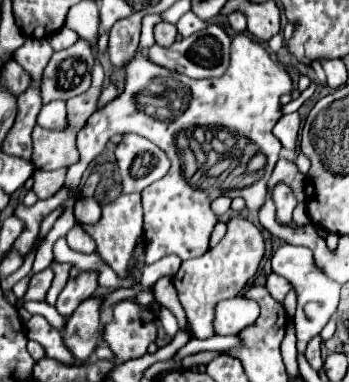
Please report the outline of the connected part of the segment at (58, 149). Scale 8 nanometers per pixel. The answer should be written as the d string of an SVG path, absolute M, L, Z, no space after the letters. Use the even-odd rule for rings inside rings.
M36 127L32 137L34 137L34 153L30 163L34 165L34 169L56 171L78 163L80 155L74 141L74 129L58 133Z

